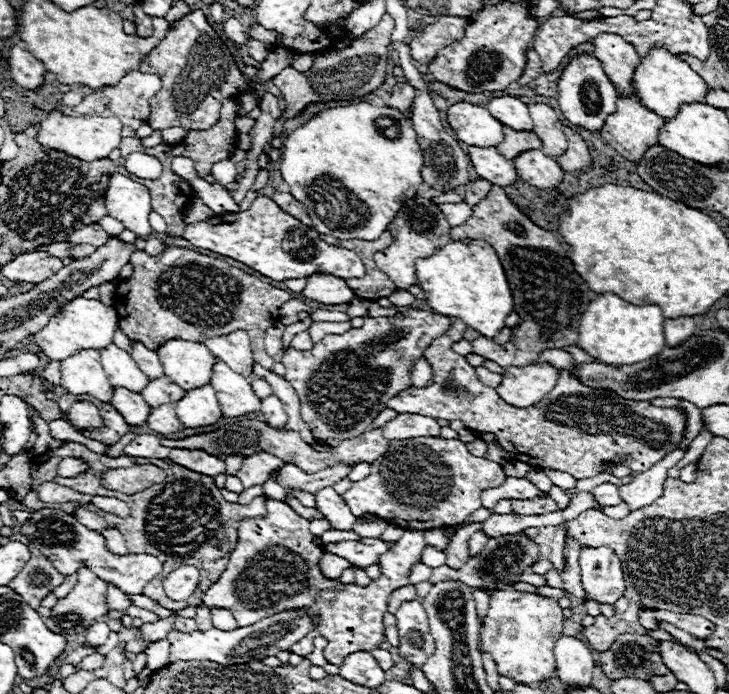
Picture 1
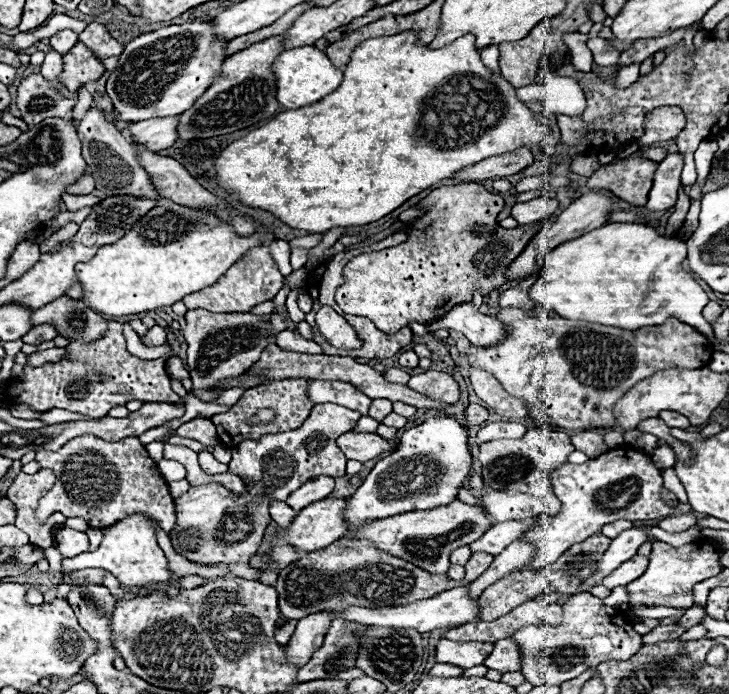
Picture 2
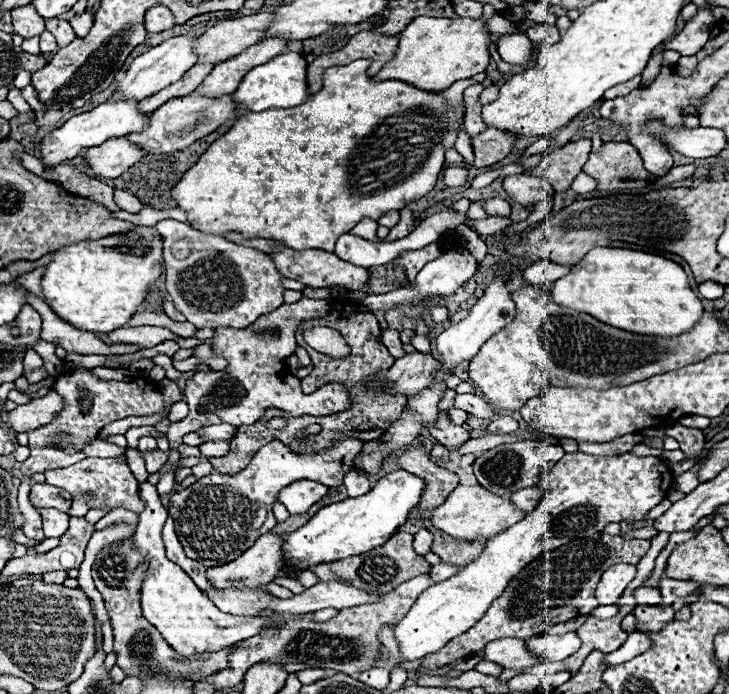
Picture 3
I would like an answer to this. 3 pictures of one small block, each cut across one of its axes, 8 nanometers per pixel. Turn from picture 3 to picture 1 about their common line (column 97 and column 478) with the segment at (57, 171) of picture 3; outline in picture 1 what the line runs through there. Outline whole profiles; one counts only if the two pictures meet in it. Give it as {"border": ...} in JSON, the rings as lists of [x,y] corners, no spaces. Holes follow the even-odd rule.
{"border":[[[486,180],[468,182],[468,184],[464,186],[464,200],[466,200],[466,204],[470,204],[470,206],[478,204],[478,202],[490,192],[490,188],[492,188],[492,184],[488,184]]]}

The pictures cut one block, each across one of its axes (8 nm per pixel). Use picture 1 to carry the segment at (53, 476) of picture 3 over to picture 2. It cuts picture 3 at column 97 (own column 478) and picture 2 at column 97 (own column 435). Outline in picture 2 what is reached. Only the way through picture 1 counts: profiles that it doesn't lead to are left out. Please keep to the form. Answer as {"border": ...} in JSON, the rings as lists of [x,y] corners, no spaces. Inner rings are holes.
{"border":[[[84,434],[66,442],[58,452],[36,452],[36,460],[42,468],[50,468],[56,474],[56,484],[44,498],[40,498],[36,508],[36,518],[40,522],[46,522],[54,512],[62,512],[68,518],[82,518],[92,528],[112,526],[134,512],[152,514],[164,532],[170,532],[176,522],[174,500],[168,492],[168,484],[162,476],[158,478],[156,462],[148,456],[136,436],[120,442],[106,442],[92,434]]]}

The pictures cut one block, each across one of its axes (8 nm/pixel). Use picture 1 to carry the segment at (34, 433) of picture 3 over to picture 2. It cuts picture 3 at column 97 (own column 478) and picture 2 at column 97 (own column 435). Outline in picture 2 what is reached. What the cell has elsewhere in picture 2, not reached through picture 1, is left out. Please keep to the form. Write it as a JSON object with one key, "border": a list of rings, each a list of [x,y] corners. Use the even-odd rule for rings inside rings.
{"border":[[[108,322],[108,332],[104,338],[90,344],[70,342],[68,358],[62,362],[50,362],[44,366],[24,366],[22,378],[16,378],[6,388],[8,396],[14,396],[14,404],[28,406],[32,410],[52,410],[62,408],[78,412],[90,418],[104,418],[112,406],[124,404],[128,400],[142,402],[178,402],[180,396],[170,386],[170,376],[166,372],[166,360],[172,356],[162,356],[156,360],[140,360],[126,352],[126,340],[122,336],[120,322]],[[104,374],[104,382],[100,380]]]}

